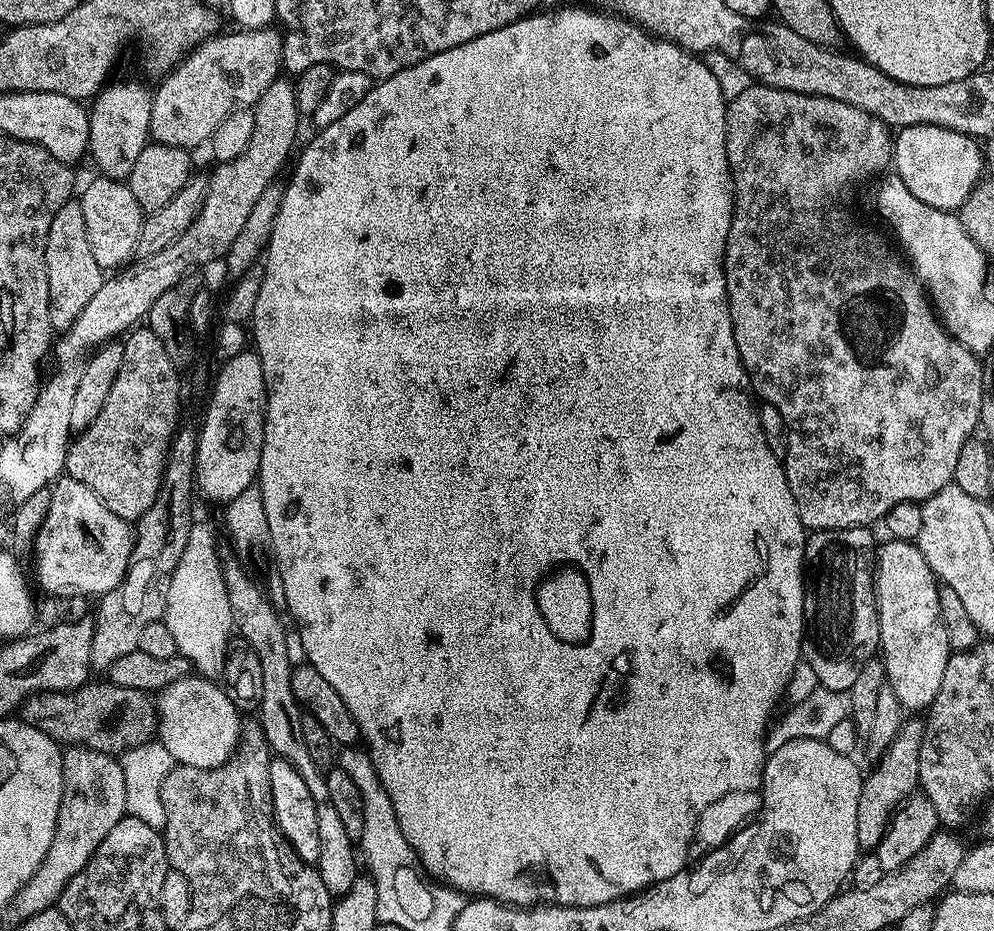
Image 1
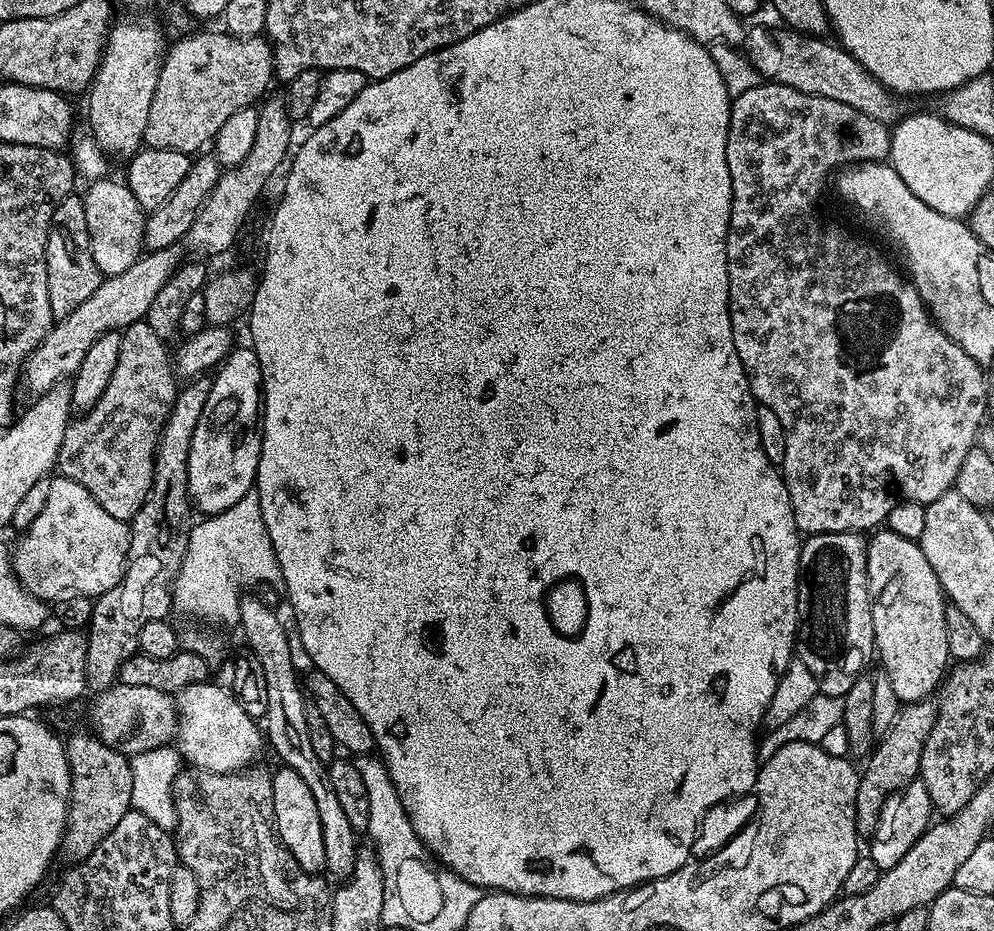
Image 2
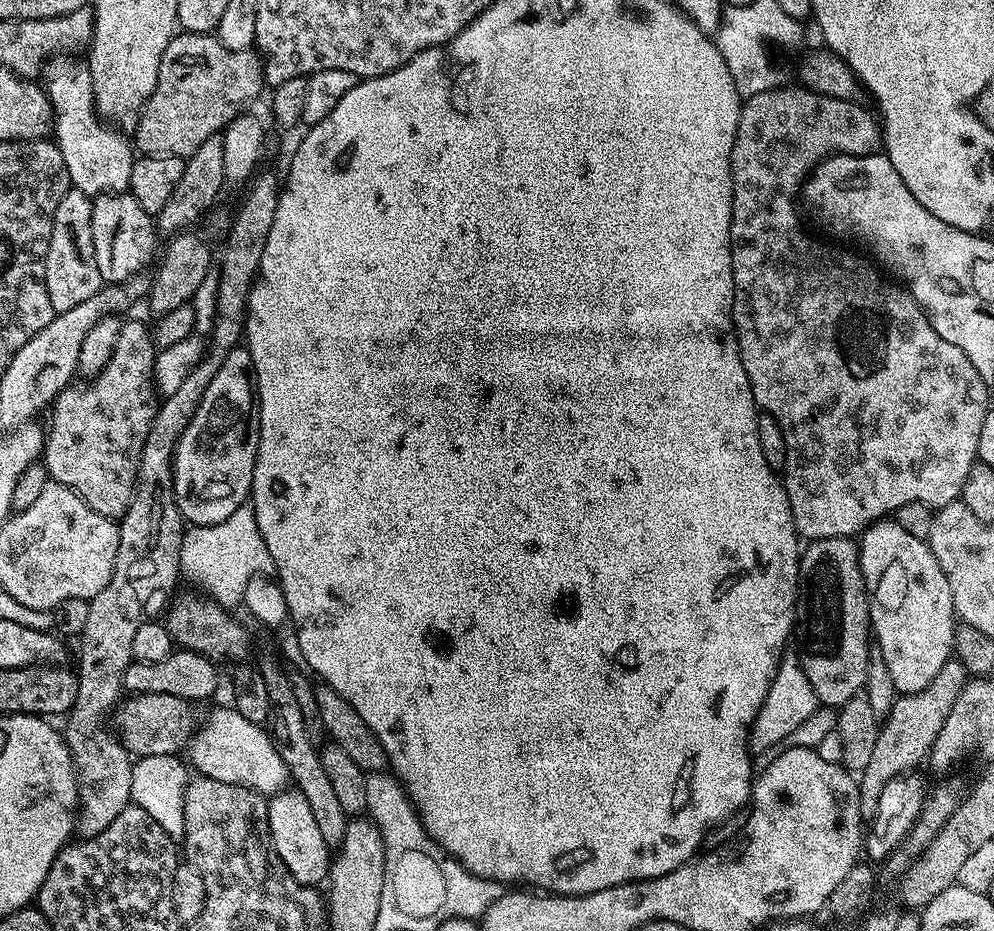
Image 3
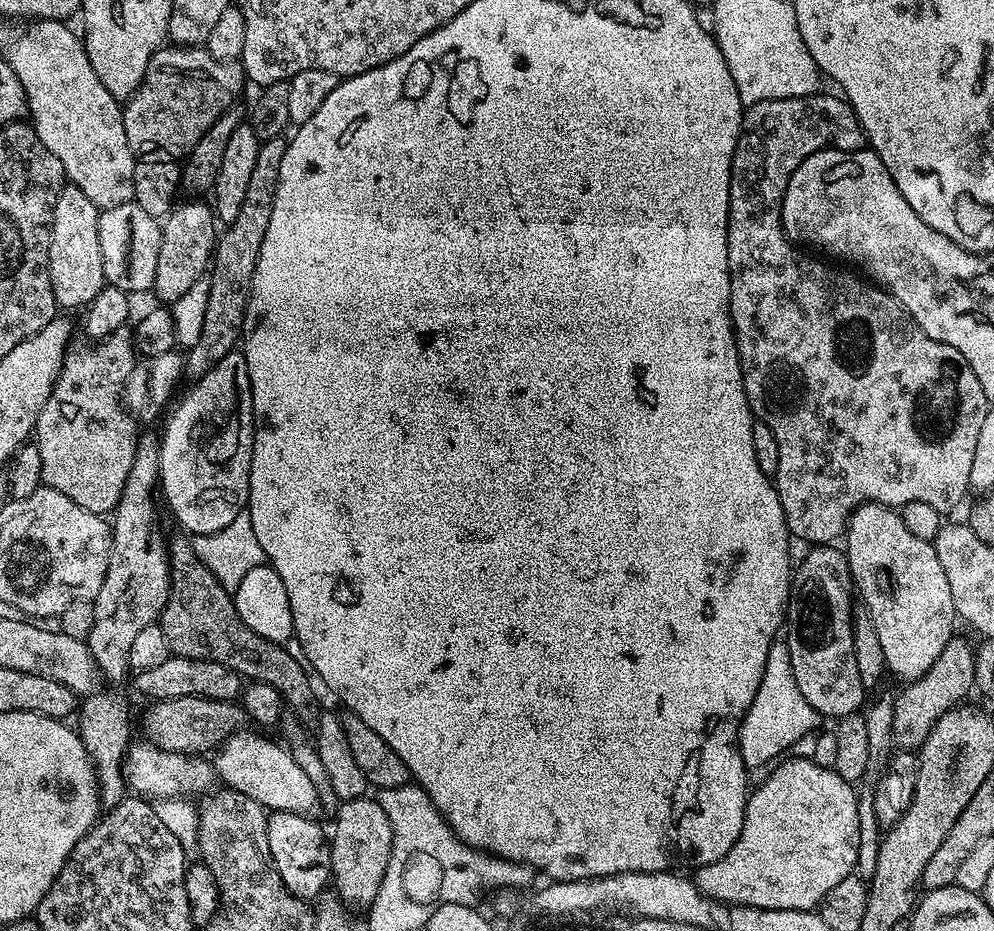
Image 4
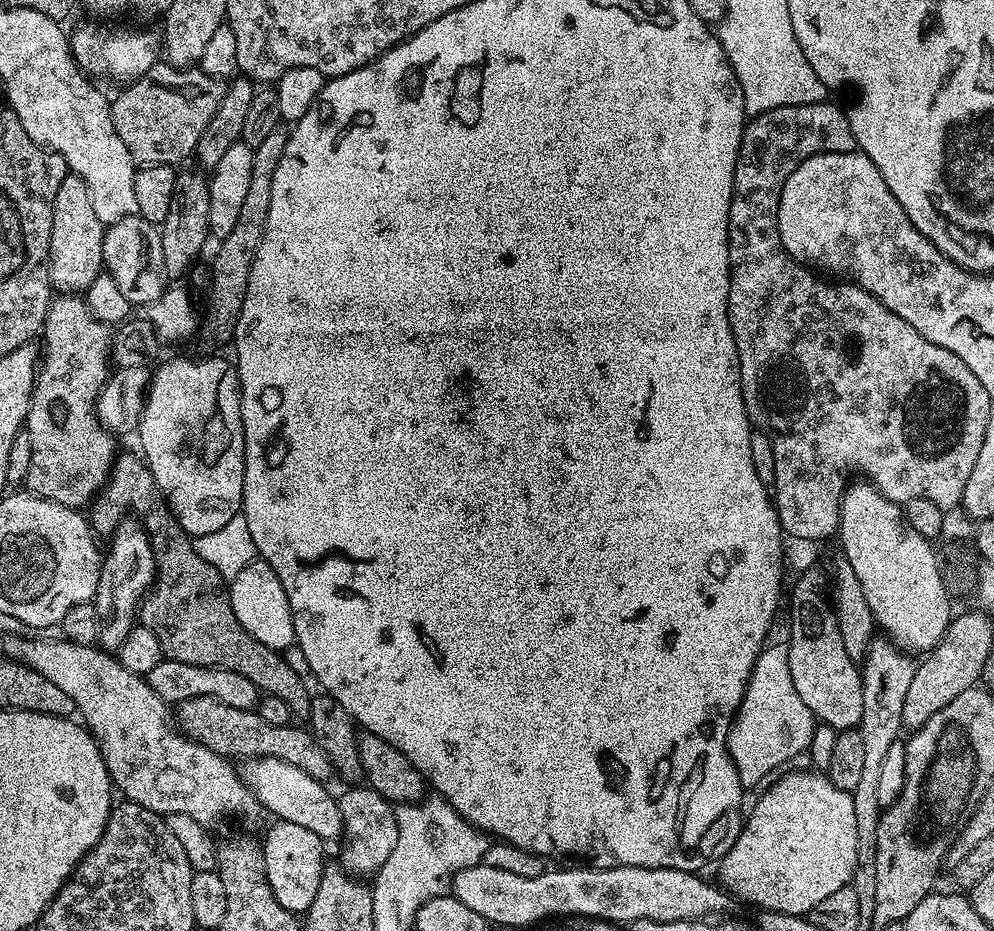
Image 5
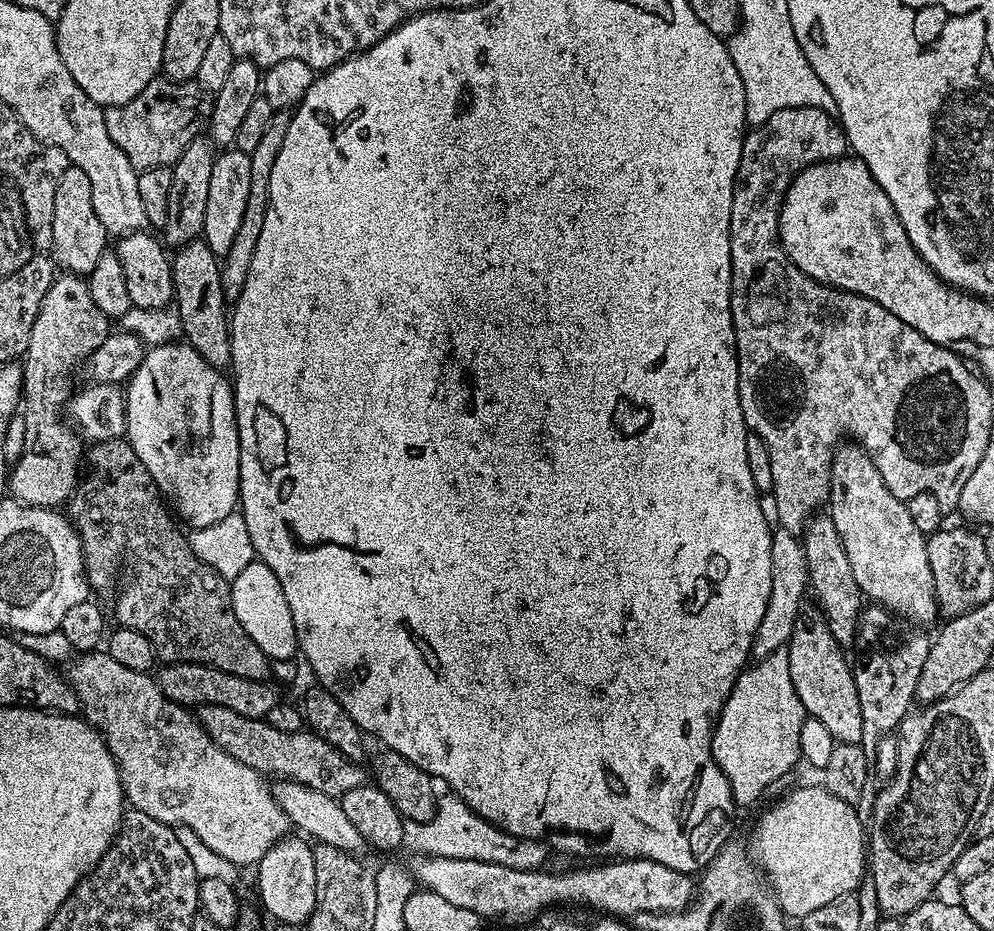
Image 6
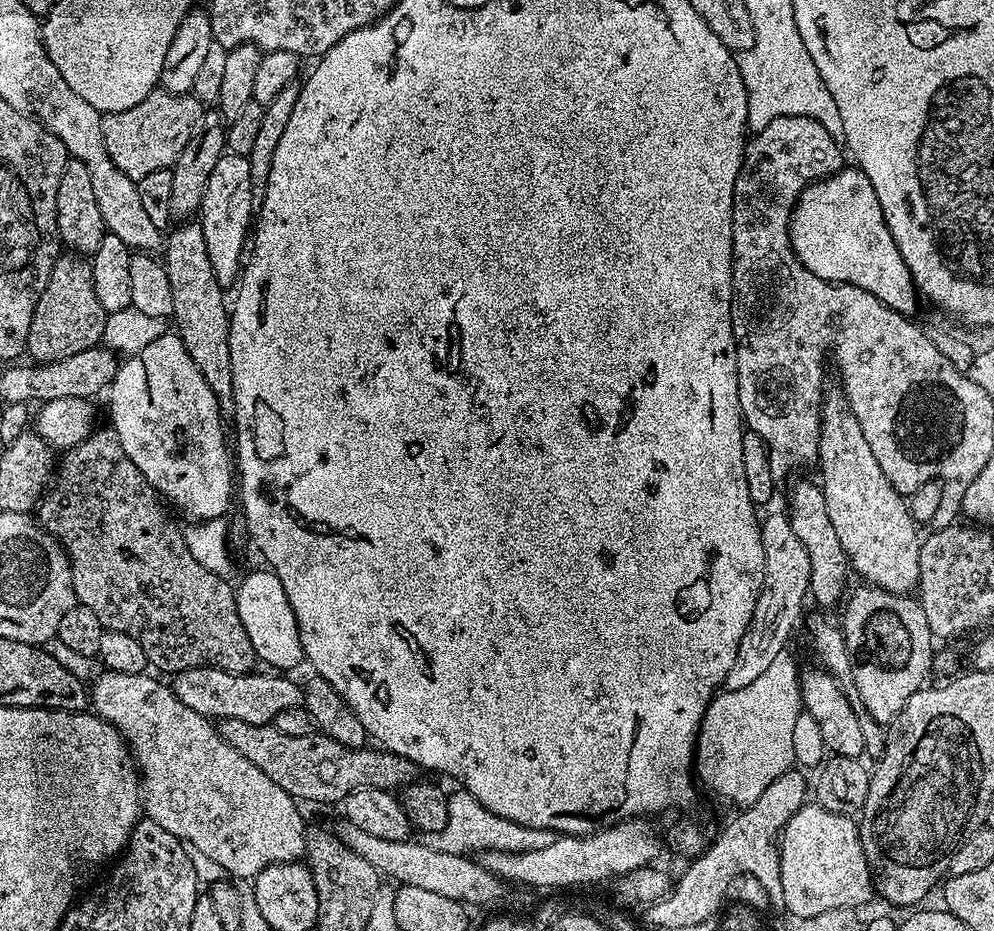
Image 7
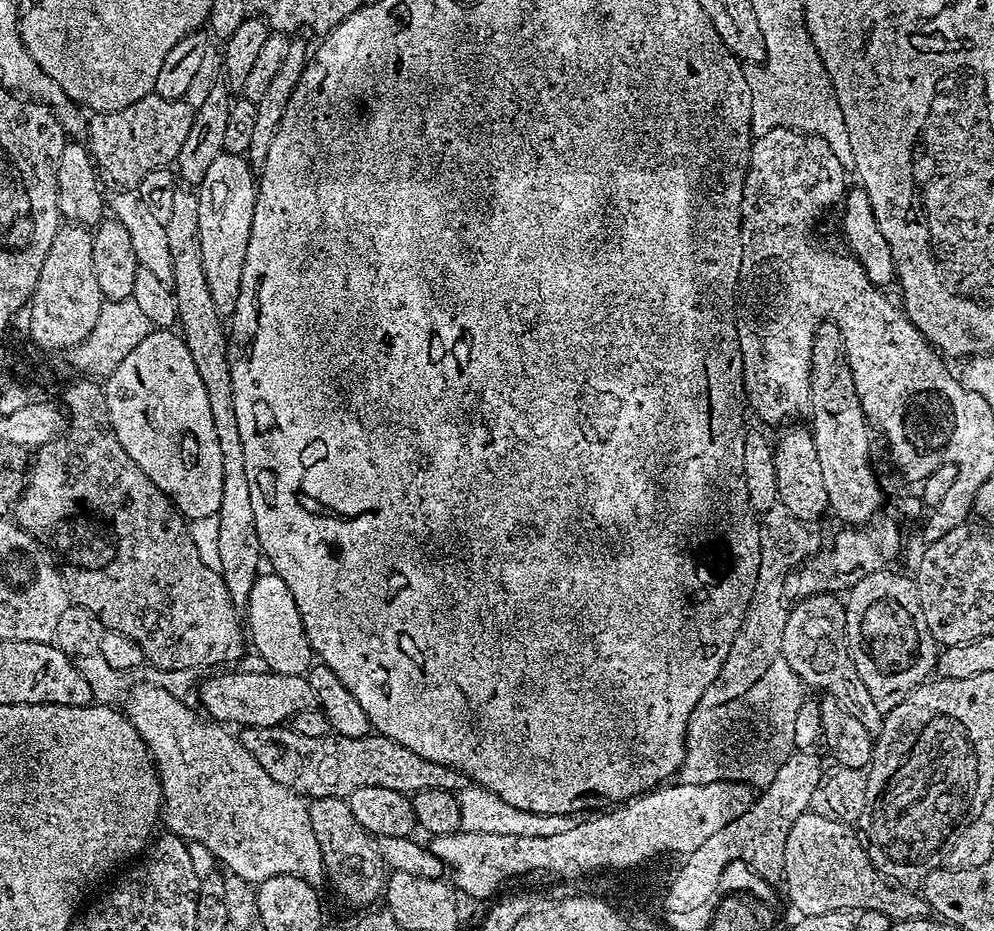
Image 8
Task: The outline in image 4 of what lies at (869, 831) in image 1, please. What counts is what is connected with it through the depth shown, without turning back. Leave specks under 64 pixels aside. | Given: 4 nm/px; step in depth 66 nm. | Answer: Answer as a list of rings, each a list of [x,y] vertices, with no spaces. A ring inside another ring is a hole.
[[[953,635],[950,642],[940,655],[934,665],[922,678],[909,680],[903,685],[904,688],[897,696],[894,696],[894,730],[892,731],[892,743],[900,750],[919,750],[926,742],[930,730],[951,708],[957,707],[968,696],[968,691],[975,689],[974,674],[975,649],[969,642],[960,638],[960,635]]]

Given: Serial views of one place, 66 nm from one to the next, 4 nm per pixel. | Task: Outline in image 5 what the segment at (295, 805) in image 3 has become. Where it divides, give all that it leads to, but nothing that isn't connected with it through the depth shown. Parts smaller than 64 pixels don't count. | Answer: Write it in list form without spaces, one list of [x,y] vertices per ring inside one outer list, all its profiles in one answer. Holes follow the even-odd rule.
[[[276,820],[273,825],[273,828],[265,834],[264,840],[262,839],[270,890],[274,894],[274,898],[278,898],[278,906],[297,914],[307,913],[310,902],[314,902],[314,894],[318,894],[318,882],[322,882],[326,863],[326,857],[324,857],[325,841],[320,840],[318,834],[314,834],[314,830],[306,830],[306,826],[298,826],[295,822]]]

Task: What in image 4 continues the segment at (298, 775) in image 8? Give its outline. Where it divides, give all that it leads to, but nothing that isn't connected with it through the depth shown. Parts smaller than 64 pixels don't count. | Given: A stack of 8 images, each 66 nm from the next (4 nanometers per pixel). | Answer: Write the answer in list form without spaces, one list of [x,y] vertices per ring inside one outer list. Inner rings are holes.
[[[183,696],[149,703],[144,716],[143,739],[167,752],[185,754],[208,754],[234,732],[241,731],[246,724],[246,713],[239,703],[230,700],[211,700],[201,696]]]

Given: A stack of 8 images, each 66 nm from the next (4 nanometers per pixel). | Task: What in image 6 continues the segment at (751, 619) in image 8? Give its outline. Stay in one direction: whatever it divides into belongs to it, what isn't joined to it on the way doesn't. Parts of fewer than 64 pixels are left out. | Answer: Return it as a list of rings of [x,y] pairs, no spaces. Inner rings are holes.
[[[777,527],[772,533],[770,542],[770,602],[766,606],[766,614],[762,614],[762,622],[758,626],[752,643],[753,657],[768,656],[772,651],[787,645],[792,637],[794,622],[805,603],[804,592],[806,596],[809,588],[806,554],[801,537],[795,532],[788,532],[782,527]]]

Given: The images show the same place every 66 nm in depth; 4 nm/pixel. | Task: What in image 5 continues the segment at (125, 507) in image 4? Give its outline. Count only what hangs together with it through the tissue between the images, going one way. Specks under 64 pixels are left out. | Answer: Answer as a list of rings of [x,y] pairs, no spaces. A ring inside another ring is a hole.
[[[135,518],[121,519],[120,523],[116,525],[115,532],[111,533],[110,540],[112,540],[112,545],[106,548],[102,556],[100,581],[96,587],[94,597],[98,618],[100,619],[100,639],[98,644],[99,647],[105,650],[115,650],[122,646],[126,634],[130,634],[130,630],[137,623],[142,601],[147,597],[152,581],[156,579],[156,559],[152,553],[152,544],[148,541],[147,530],[144,529],[144,525],[139,520]]]

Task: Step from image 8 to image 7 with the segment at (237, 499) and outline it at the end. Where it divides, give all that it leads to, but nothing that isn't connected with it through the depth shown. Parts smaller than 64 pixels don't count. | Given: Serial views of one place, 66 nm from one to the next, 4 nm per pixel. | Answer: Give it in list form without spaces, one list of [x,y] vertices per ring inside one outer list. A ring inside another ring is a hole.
[[[198,222],[177,223],[163,241],[163,252],[162,263],[166,278],[170,278],[170,295],[174,297],[171,314],[171,319],[176,320],[174,331],[186,346],[186,354],[194,358],[194,366],[198,366],[202,378],[206,378],[210,390],[214,390],[220,415],[235,417],[234,370],[230,370],[228,329],[230,308],[227,303],[224,305],[225,289],[214,274],[214,266],[210,266],[210,254],[206,254],[206,234],[202,234],[202,226]]]

